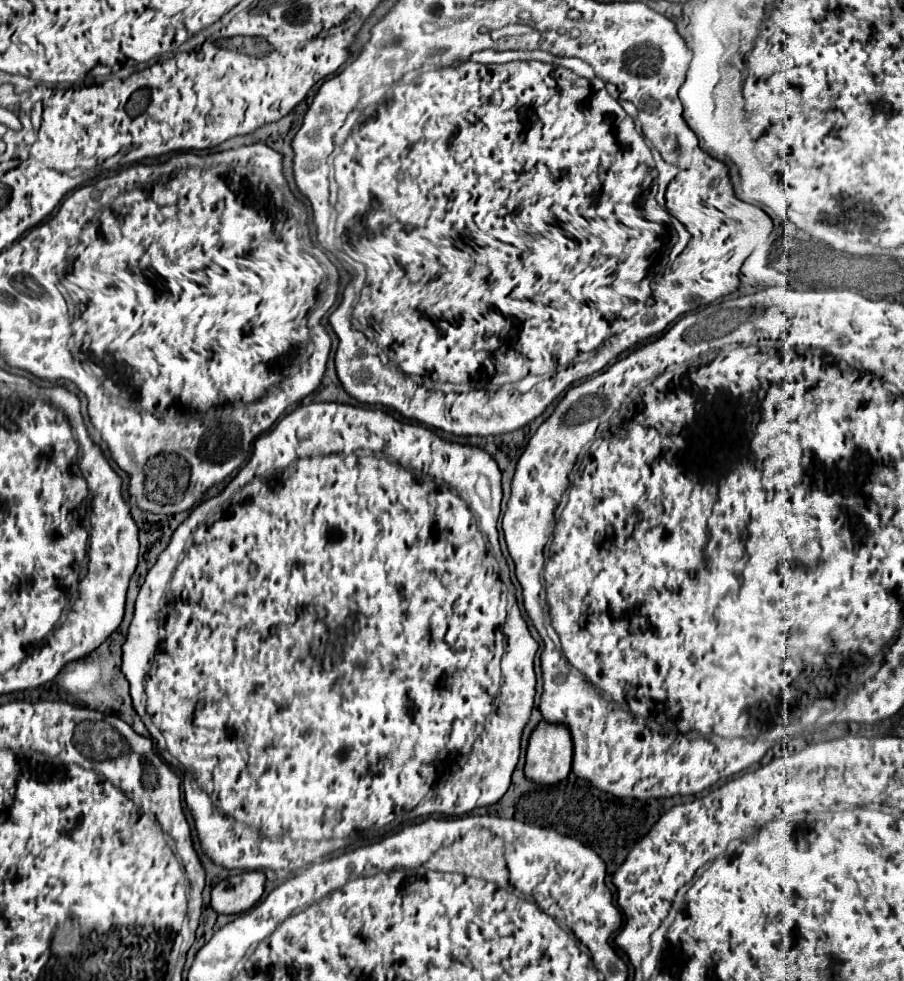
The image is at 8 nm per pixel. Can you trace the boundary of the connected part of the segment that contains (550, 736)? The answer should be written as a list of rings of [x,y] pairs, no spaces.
[[[540,721],[530,737],[526,751],[524,775],[528,781],[540,781],[540,785],[554,785],[570,775],[572,765],[572,739],[564,725],[548,725]]]

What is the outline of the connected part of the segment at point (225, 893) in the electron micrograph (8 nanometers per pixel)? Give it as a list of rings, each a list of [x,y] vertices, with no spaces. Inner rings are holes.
[[[240,873],[220,881],[212,889],[212,909],[222,915],[238,915],[252,909],[264,893],[264,873]]]

